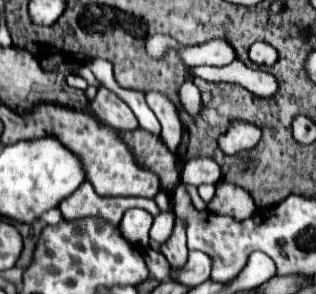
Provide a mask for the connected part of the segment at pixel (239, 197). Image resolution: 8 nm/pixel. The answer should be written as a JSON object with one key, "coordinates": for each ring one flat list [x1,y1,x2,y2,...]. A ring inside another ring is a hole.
{"coordinates":[[219,181,217,193,215,193,213,201,207,205,207,209,211,213,229,215,237,221,243,221,243,219,251,217,257,207,255,207,255,201,251,201,251,197,247,195,247,191,239,189,237,185,231,185,227,181]]}

